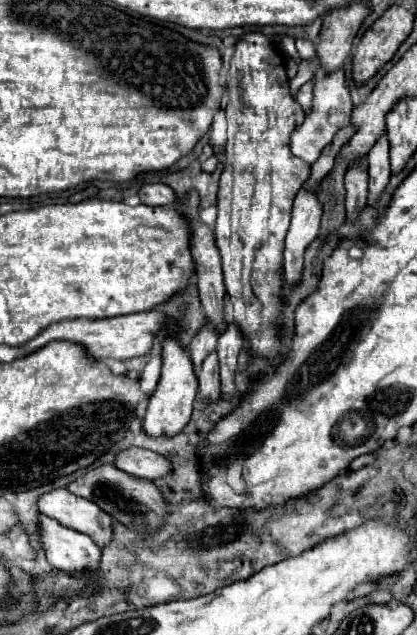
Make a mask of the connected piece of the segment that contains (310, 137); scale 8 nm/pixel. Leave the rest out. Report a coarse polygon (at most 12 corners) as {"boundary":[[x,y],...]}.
{"boundary":[[344,70],[314,84],[312,112],[292,138],[292,154],[312,164],[350,124]]}

